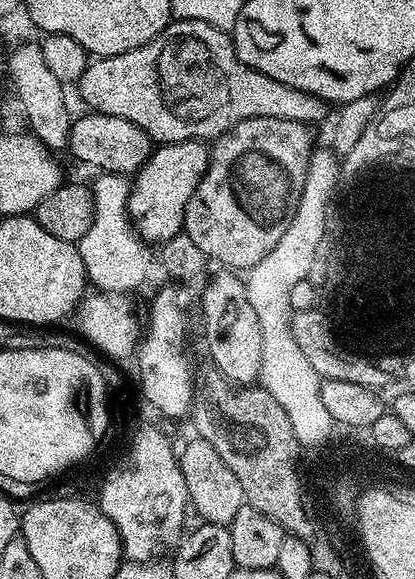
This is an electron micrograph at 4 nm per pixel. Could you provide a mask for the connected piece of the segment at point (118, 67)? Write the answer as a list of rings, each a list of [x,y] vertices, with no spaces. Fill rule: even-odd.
[[[175,19],[166,25],[159,36],[136,50],[128,50],[119,56],[91,59],[76,82],[76,88],[87,109],[127,119],[159,145],[185,140],[205,141],[206,136],[217,138],[236,126],[236,122],[248,118],[284,118],[288,122],[315,126],[328,111],[326,101],[252,70],[236,54],[231,33],[222,32],[216,26],[199,20]]]

